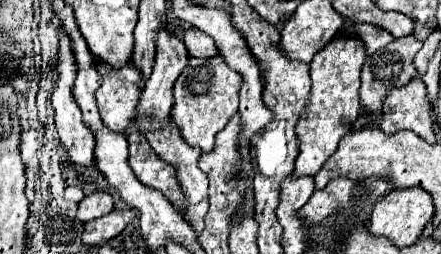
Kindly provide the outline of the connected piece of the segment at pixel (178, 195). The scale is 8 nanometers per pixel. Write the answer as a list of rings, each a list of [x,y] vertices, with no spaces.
[[[132,131],[128,135],[128,149],[130,149],[128,163],[130,163],[132,171],[136,173],[138,181],[142,181],[148,187],[162,191],[164,197],[182,213],[184,201],[182,201],[182,191],[176,185],[178,183],[176,181],[176,169],[172,165],[164,163],[154,153],[154,149],[146,141],[146,137],[138,131]]]

